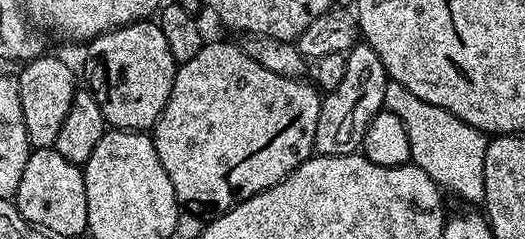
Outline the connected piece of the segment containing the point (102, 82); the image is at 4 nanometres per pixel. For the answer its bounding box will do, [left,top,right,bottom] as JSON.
[86,22,177,132]

